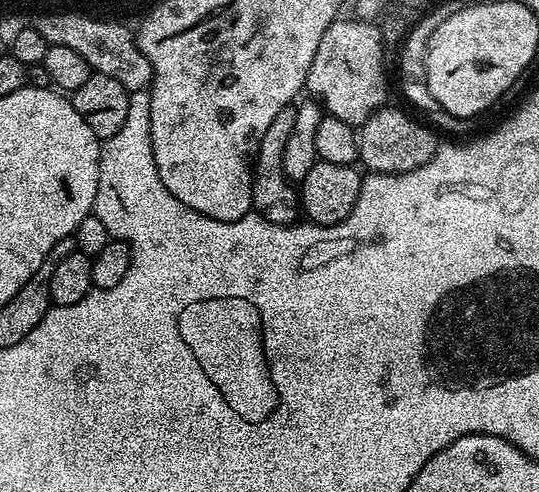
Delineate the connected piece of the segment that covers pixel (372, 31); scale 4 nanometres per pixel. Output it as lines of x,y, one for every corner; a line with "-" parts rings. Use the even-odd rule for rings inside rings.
339,17
330,25
328,32
320,36
320,48
310,65
305,89
309,97
317,100
323,111
344,124
359,128
370,116
385,107
386,55
379,27
370,20
357,17

